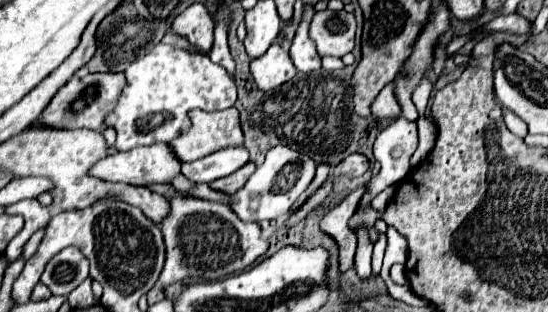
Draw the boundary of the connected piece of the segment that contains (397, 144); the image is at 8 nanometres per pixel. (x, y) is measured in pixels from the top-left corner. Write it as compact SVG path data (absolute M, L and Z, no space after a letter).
M397 117L375 139L373 155L381 163L381 171L377 177L369 181L369 189L361 199L361 205L369 205L371 199L381 193L385 187L391 187L405 179L411 171L411 155L417 149L417 125L407 121L405 117Z

